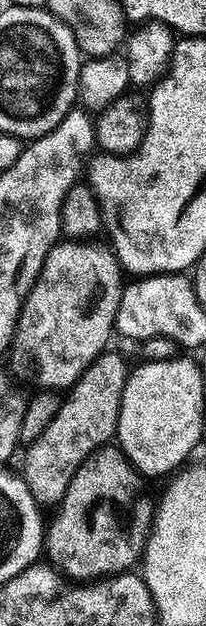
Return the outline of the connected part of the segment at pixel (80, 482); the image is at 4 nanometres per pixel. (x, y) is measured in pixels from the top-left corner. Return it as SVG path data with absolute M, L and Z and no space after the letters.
M106 445L91 453L91 457L75 469L75 477L71 477L71 485L67 485L67 493L56 508L57 516L48 520L43 544L44 558L69 581L96 581L136 568L133 566L136 563L138 566L144 554L155 514L155 503L145 495L144 482L144 476L133 468L120 446Z

